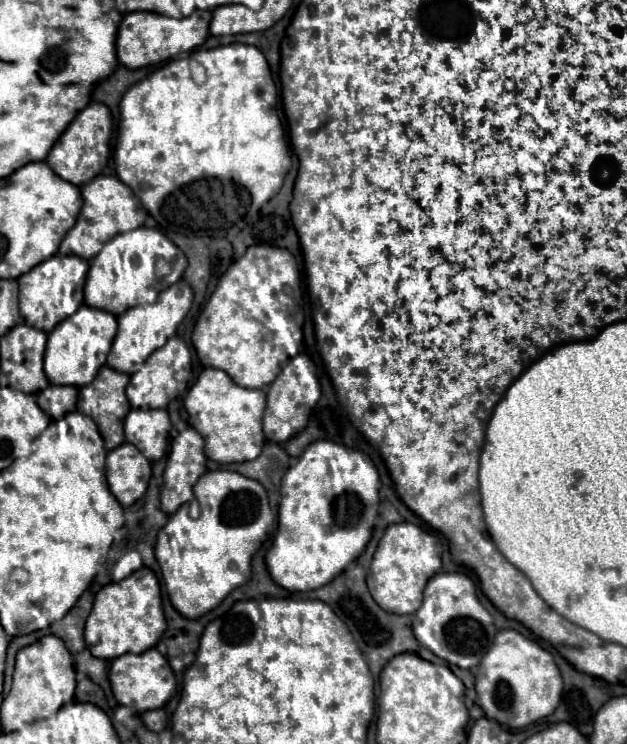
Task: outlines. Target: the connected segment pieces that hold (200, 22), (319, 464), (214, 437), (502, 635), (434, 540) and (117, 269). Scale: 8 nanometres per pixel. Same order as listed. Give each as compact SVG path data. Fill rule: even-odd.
M196 10L186 18L170 18L170 16L162 16L162 14L154 14L154 12L130 12L124 14L124 20L120 22L118 28L118 40L116 40L116 50L118 50L118 60L136 70L136 68L144 68L150 64L160 64L166 62L178 54L190 52L198 46L202 46L208 38L208 24L210 24L212 12L210 10Z
M328 440L312 442L300 456L298 464L292 466L282 478L278 532L266 554L266 568L272 580L278 586L292 592L316 590L328 584L330 580L334 580L350 562L354 562L364 552L370 540L374 518L378 514L378 502L380 502L378 490L380 490L380 478L372 460L366 454L354 452L346 446Z
M204 368L184 398L190 414L190 426L204 438L204 452L218 464L256 460L264 446L262 416L266 394L264 390L250 390L238 386L226 372Z
M500 630L492 648L484 654L484 660L478 666L476 692L476 702L488 718L508 728L524 728L554 714L562 696L562 676L552 654L538 642L516 630Z
M410 522L390 524L378 542L374 560L368 572L368 588L380 608L392 614L414 614L420 608L422 590L426 582L440 572L442 566L442 542L436 534L424 532Z
M139 226L126 232L126 234L116 234L108 242L102 244L100 252L90 260L90 270L88 270L88 280L84 286L84 302L92 308L104 308L112 314L120 314L136 304L150 304L156 300L156 294L168 286L174 284L176 280L182 278L182 272L186 268L186 256L158 230ZM162 258L172 266L170 276L156 278L156 260Z

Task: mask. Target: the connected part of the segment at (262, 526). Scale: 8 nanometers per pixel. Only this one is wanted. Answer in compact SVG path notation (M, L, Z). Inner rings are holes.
M214 470L206 472L196 482L194 496L200 504L200 516L190 518L188 506L180 506L178 512L170 516L168 524L158 532L156 540L156 560L160 564L170 602L184 618L190 620L196 620L206 612L214 610L232 590L250 580L252 558L274 530L274 514L270 510L266 490L258 480L246 478L230 470Z

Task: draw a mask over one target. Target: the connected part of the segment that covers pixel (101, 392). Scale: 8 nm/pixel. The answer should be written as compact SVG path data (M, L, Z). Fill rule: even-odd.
M110 366L100 368L96 380L84 388L80 388L80 396L78 396L78 412L90 416L96 424L98 430L102 434L106 450L112 450L116 446L120 446L124 442L124 430L122 430L122 422L124 416L130 412L130 404L126 398L126 386L130 382L130 376L118 370L112 370Z

